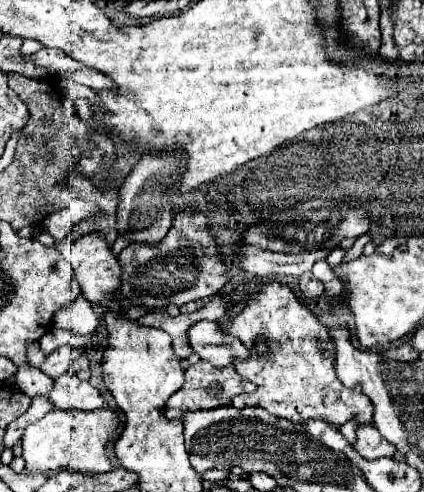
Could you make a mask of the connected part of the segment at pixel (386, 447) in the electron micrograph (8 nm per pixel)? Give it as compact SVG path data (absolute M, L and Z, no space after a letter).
M363 424L357 430L357 444L355 450L365 458L365 460L377 460L377 458L391 458L395 454L393 444L389 444L381 432L375 428L375 424Z

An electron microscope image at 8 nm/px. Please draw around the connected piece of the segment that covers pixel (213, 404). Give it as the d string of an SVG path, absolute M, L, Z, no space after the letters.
M199 360L197 364L189 366L189 370L185 372L185 384L183 388L179 388L165 404L165 416L167 418L181 418L187 410L213 410L219 406L227 406L231 404L231 398L243 392L253 392L257 386L249 380L241 380L239 374L235 372L235 368L215 368L209 362Z

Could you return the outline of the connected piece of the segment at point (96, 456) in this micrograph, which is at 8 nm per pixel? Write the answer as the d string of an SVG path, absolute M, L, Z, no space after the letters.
M113 408L99 410L51 410L45 418L29 424L23 434L23 458L27 472L83 472L99 474L113 470L113 462L107 454L107 444L117 436L121 426L119 412Z

